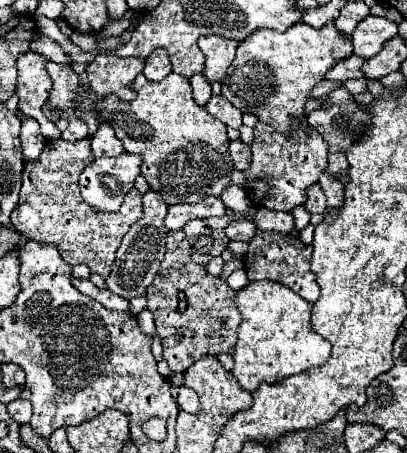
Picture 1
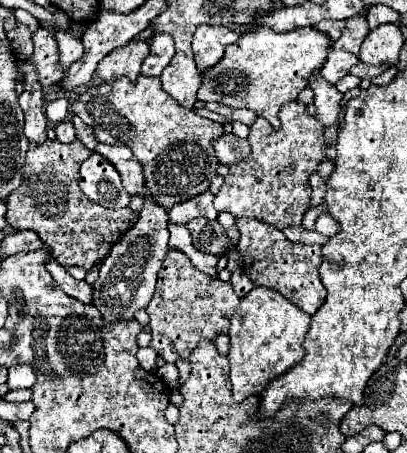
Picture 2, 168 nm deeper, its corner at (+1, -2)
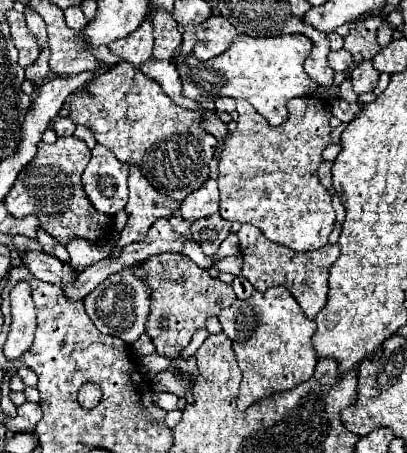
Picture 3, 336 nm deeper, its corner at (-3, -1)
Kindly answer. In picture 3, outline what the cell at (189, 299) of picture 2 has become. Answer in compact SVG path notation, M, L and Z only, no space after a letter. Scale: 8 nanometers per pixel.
M156 254L142 268L152 288L152 310L146 322L146 334L152 338L160 356L176 358L190 344L198 326L204 326L210 316L218 316L222 308L232 306L236 300L230 284L212 278L182 254Z

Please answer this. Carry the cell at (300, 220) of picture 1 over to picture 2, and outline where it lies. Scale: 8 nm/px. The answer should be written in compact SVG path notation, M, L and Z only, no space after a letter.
M322 203L320 207L312 207L306 215L304 215L304 221L302 221L302 227L304 229L314 229L316 225L316 219L326 211L326 203Z

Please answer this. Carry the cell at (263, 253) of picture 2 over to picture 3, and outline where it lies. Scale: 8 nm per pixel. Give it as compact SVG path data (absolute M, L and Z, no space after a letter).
M242 224L238 230L240 238L240 252L244 258L242 264L242 276L260 292L272 288L272 286L284 286L300 304L304 314L308 318L314 318L326 304L326 294L328 294L328 270L336 262L340 248L338 244L322 246L320 250L310 250L310 252L294 252L282 244L266 240L262 230L254 224Z

